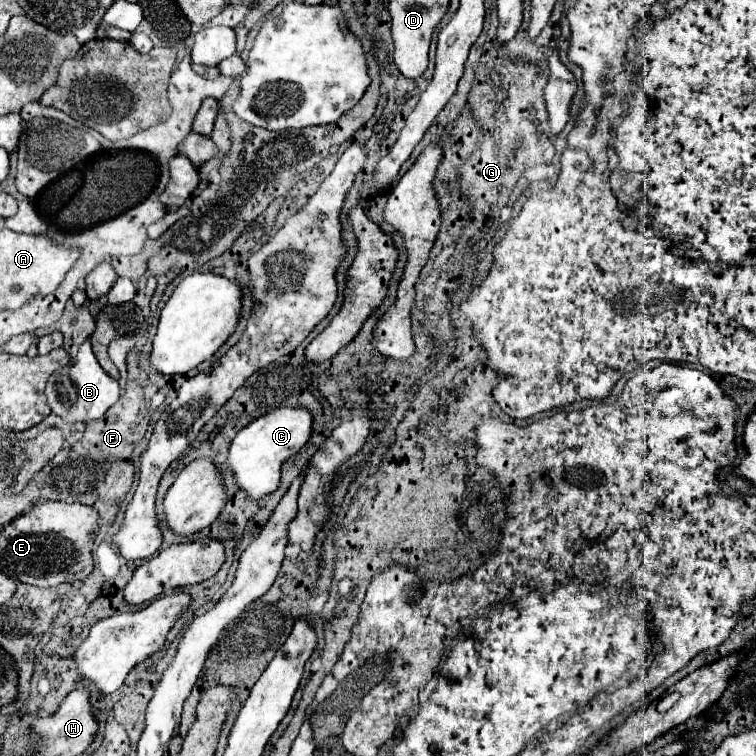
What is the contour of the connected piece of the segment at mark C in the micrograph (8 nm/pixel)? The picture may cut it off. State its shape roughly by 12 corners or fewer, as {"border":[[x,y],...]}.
{"border":[[279,407],[229,447],[253,499],[279,487],[281,465],[309,441],[313,415]]}

